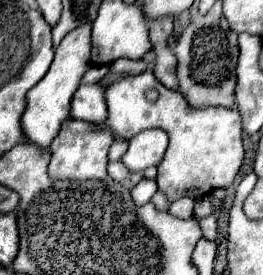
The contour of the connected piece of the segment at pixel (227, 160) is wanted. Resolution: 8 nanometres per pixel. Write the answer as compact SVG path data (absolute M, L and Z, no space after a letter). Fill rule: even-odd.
M152 70L138 76L126 76L106 88L108 120L106 126L120 138L132 138L148 128L162 128L170 136L168 152L158 166L158 190L166 194L168 204L178 198L202 198L216 188L232 186L244 158L240 114L222 106L190 108L178 90L162 86Z

